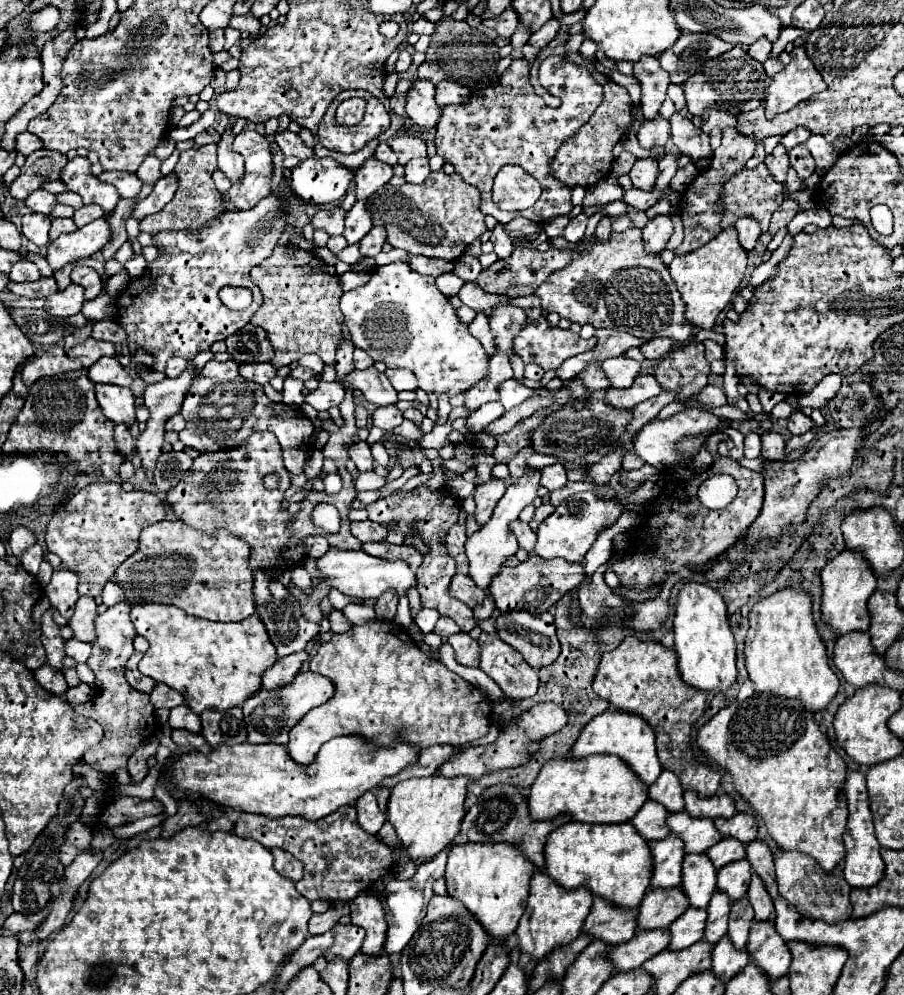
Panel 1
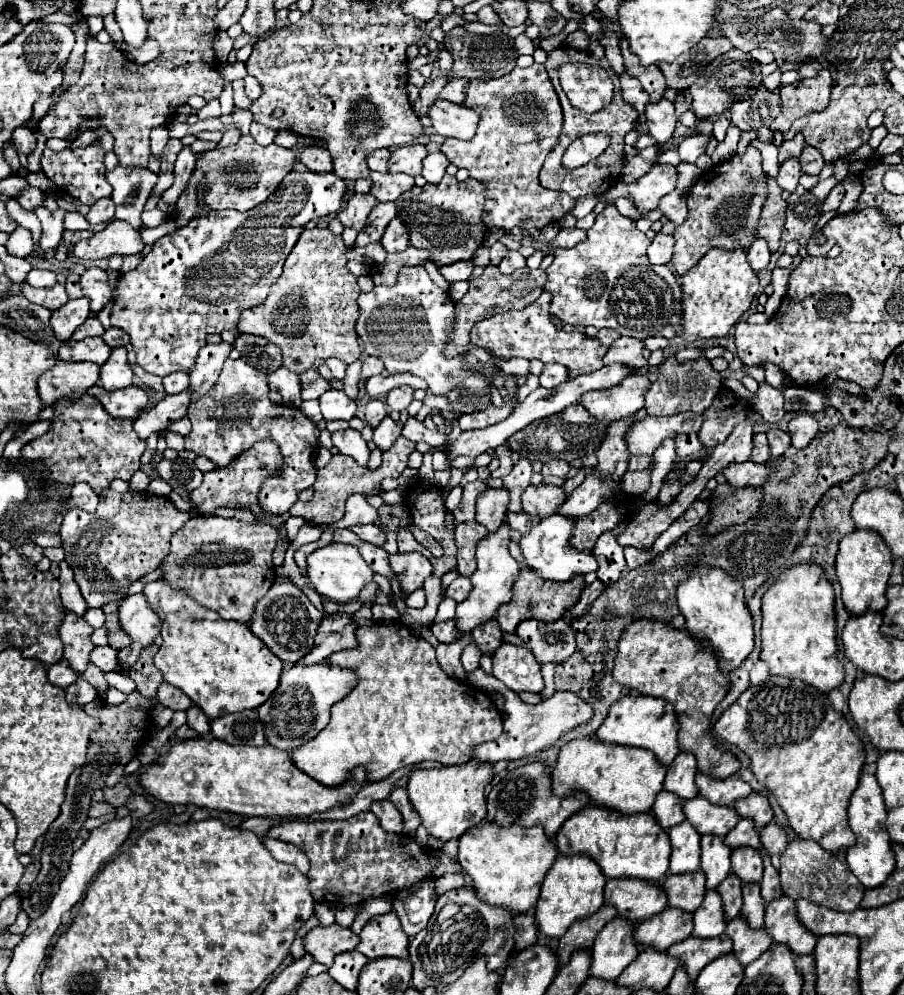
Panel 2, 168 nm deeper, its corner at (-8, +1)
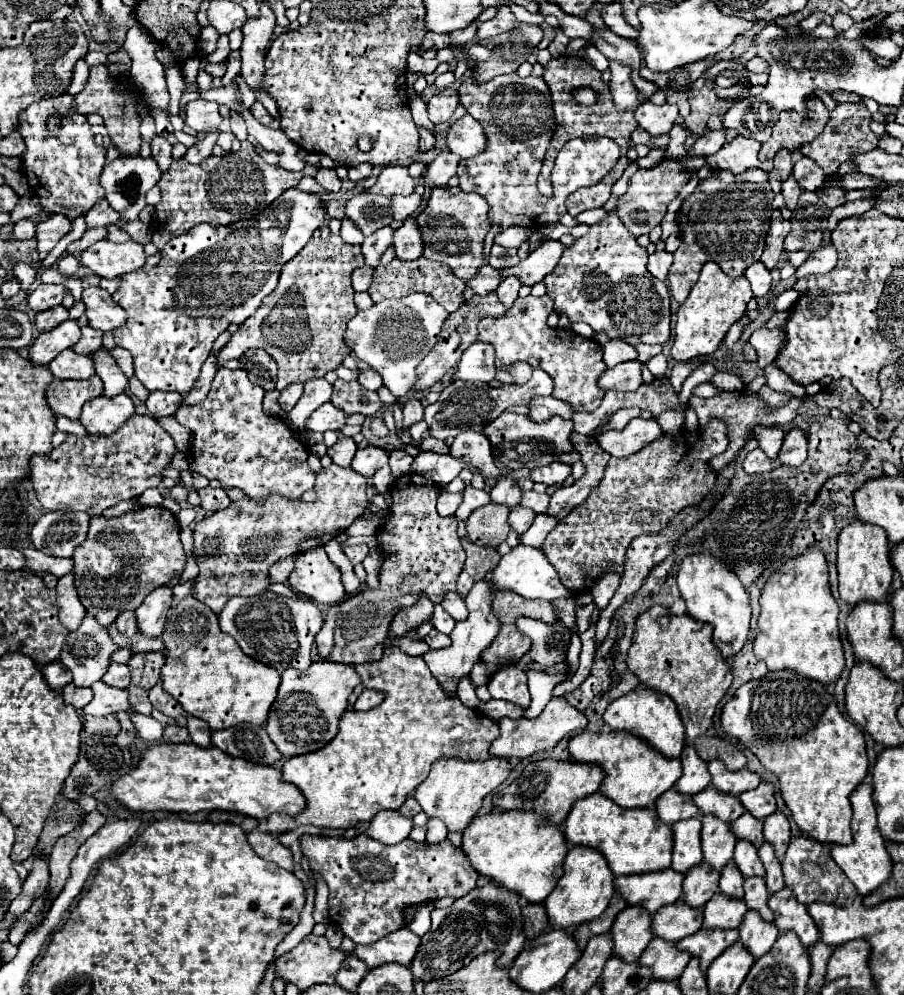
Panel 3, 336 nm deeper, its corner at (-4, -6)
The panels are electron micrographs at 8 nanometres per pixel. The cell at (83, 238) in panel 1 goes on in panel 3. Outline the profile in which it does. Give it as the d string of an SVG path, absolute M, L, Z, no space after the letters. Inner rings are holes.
M101 239L93 243L79 255L79 263L89 267L99 277L119 277L139 269L145 263L143 245L135 241L113 243L109 239Z

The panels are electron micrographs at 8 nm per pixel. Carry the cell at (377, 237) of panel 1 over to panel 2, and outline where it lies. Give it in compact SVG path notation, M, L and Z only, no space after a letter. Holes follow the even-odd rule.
M393 218L381 238L381 246L387 252L403 252L409 246L409 232L401 218Z

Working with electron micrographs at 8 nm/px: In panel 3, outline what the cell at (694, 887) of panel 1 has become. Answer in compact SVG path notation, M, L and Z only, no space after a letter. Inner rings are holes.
M703 817L701 819L701 847L703 859L711 865L711 869L721 871L727 861L733 857L733 849L737 839L731 833L731 827L717 817Z

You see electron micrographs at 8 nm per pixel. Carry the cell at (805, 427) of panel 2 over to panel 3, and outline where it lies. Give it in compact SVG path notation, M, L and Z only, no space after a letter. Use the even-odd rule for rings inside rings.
M793 427L793 429L785 435L785 441L783 441L779 459L781 459L785 465L793 465L793 467L801 465L801 463L807 459L807 435L805 435L803 429Z

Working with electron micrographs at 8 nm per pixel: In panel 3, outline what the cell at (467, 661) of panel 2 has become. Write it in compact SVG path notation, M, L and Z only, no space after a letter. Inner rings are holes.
M465 675L465 677L459 681L459 685L457 685L457 697L463 701L463 705L467 705L467 707L471 707L471 709L477 709L477 707L479 707L479 699L477 699L477 695L475 695L475 687L473 687L469 675Z

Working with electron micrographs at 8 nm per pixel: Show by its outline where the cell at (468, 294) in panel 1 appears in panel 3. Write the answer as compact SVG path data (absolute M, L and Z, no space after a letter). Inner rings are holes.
M549 295L543 297L519 297L503 317L485 317L479 323L477 341L491 343L495 347L495 367L505 369L515 361L527 361L533 369L543 369L553 379L553 397L567 401L573 411L593 411L603 399L603 391L597 387L597 377L605 371L601 357L601 345L595 339L585 339L571 329L553 329L547 325L547 317L553 311Z

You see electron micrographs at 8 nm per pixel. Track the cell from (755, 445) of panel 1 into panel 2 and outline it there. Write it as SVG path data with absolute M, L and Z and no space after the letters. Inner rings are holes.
M763 432L755 434L753 438L753 452L751 452L751 460L765 464L771 460L771 452L769 452L769 444L767 444L767 436Z

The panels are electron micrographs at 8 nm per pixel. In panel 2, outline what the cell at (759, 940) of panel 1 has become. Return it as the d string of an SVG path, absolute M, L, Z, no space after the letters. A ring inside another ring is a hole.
M781 896L767 904L765 930L773 936L775 942L789 944L795 956L811 954L815 950L817 936L799 922L795 900L789 896Z

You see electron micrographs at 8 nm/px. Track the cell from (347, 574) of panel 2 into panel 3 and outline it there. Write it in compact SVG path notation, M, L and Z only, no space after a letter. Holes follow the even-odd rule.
M323 547L299 553L287 581L293 591L323 605L337 605L347 597L341 571L329 561Z

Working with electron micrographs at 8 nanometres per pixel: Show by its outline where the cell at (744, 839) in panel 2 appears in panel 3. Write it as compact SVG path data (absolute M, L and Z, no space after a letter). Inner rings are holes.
M745 811L737 821L731 823L731 831L735 833L735 837L753 843L757 849L759 849L761 843L763 843L761 827L763 827L763 821L757 821L757 819L755 819L751 813L747 813L747 811Z

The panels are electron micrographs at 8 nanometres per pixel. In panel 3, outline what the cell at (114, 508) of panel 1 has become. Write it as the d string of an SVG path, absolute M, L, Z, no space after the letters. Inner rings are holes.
M139 507L119 517L91 517L87 539L75 549L75 589L85 611L101 625L111 625L117 613L135 611L147 593L171 583L187 563L179 539L179 523L165 507Z

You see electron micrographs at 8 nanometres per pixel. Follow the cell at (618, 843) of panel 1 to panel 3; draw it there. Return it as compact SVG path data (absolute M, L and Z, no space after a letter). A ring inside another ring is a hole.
M599 791L577 801L571 813L565 819L565 839L571 845L589 845L597 849L605 859L613 875L635 875L635 873L653 873L671 867L671 849L673 849L673 833L669 825L657 817L655 809L621 809L613 801L609 801Z

